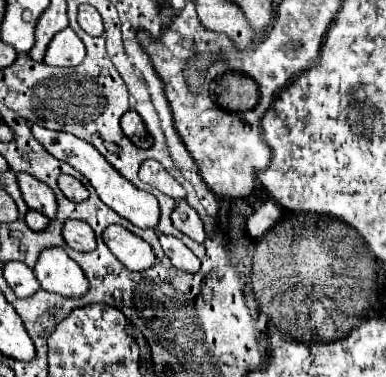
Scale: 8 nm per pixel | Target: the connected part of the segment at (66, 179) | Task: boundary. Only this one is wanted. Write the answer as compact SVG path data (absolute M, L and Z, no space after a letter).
M61 176L61 178L59 178L59 188L61 188L61 192L63 192L71 202L83 202L83 200L89 198L87 188L85 188L79 180L75 180L73 176Z

